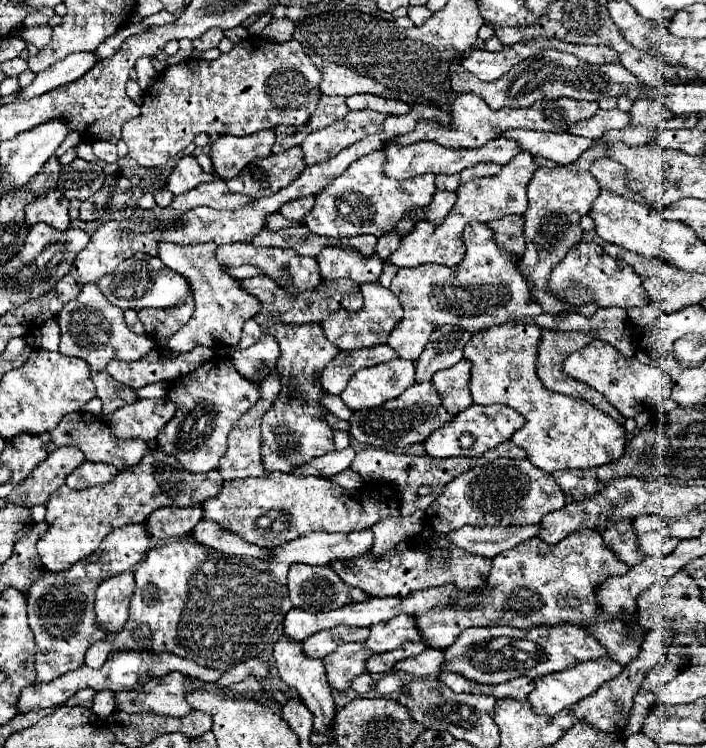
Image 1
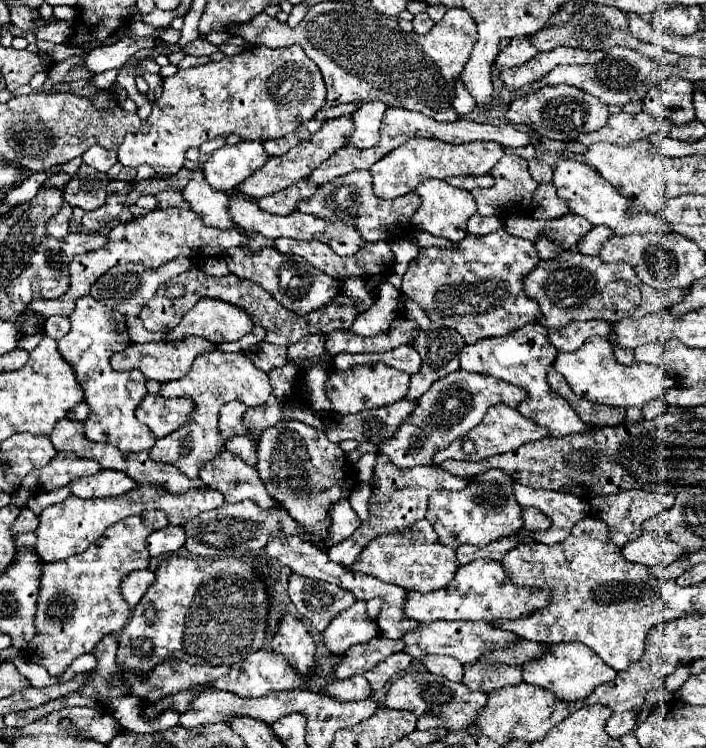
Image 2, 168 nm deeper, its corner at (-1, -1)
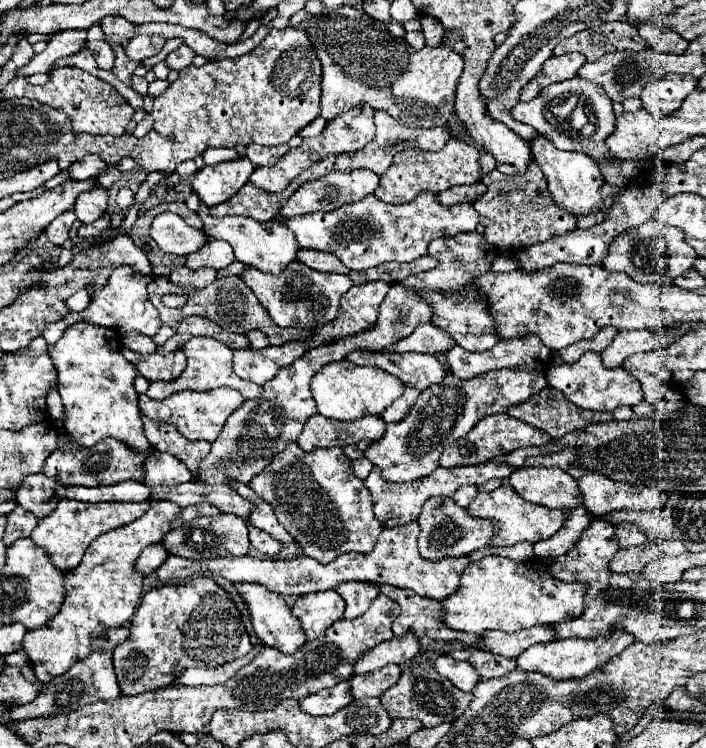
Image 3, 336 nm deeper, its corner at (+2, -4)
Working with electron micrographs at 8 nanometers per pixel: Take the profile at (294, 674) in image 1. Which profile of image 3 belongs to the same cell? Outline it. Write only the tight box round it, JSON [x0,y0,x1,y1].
[236,583,306,655]

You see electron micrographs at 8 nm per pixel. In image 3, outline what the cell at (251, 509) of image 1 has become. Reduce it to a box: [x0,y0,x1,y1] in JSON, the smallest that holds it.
[162,513,250,561]

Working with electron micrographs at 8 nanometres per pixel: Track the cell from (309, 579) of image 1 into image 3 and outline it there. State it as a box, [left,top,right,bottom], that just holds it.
[292,589,344,639]

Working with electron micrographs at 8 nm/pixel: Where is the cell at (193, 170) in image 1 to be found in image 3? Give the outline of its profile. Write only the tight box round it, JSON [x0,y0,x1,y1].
[198,203,300,273]

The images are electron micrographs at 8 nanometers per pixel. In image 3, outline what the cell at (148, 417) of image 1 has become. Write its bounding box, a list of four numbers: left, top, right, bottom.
[138,389,244,441]

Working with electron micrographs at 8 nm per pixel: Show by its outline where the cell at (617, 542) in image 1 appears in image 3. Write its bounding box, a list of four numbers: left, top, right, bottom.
[526,451,668,517]

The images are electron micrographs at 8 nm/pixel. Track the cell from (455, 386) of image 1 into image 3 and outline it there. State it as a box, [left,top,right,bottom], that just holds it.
[364,371,546,483]

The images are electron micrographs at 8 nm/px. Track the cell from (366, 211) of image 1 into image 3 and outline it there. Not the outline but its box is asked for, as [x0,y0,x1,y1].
[280,171,378,217]

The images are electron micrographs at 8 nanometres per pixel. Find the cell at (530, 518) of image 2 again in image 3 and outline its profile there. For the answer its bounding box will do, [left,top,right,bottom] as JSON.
[468,485,564,545]

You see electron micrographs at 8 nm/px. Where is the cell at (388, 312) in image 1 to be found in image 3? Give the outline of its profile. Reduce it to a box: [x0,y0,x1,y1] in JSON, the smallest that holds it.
[386,323,456,353]

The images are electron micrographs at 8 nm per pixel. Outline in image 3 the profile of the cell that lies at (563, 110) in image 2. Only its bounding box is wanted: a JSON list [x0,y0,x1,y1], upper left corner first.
[512,77,616,159]

